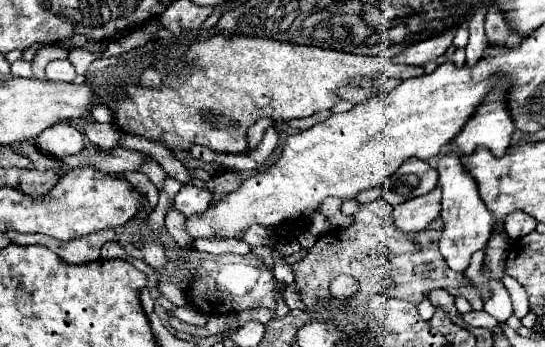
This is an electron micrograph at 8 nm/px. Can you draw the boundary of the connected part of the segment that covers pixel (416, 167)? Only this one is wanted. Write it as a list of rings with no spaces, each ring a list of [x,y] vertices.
[[[408,159],[400,171],[388,177],[382,185],[382,197],[392,205],[400,205],[412,197],[430,193],[438,185],[438,171],[422,159]]]

